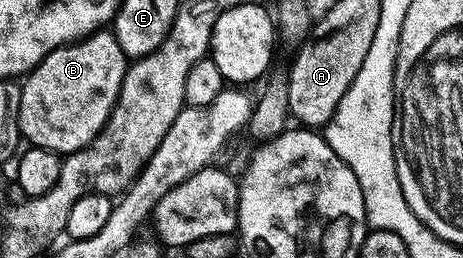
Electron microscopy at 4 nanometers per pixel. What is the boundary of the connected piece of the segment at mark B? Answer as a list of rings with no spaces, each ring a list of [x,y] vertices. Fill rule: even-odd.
[[[106,28],[87,34],[85,38],[68,46],[61,46],[48,52],[48,56],[44,56],[44,60],[40,60],[40,64],[21,79],[22,91],[18,109],[19,135],[27,138],[31,146],[51,150],[59,156],[75,154],[93,138],[97,138],[98,133],[104,128],[116,104],[120,88],[124,84],[127,65],[127,54],[120,48],[114,33]]]

